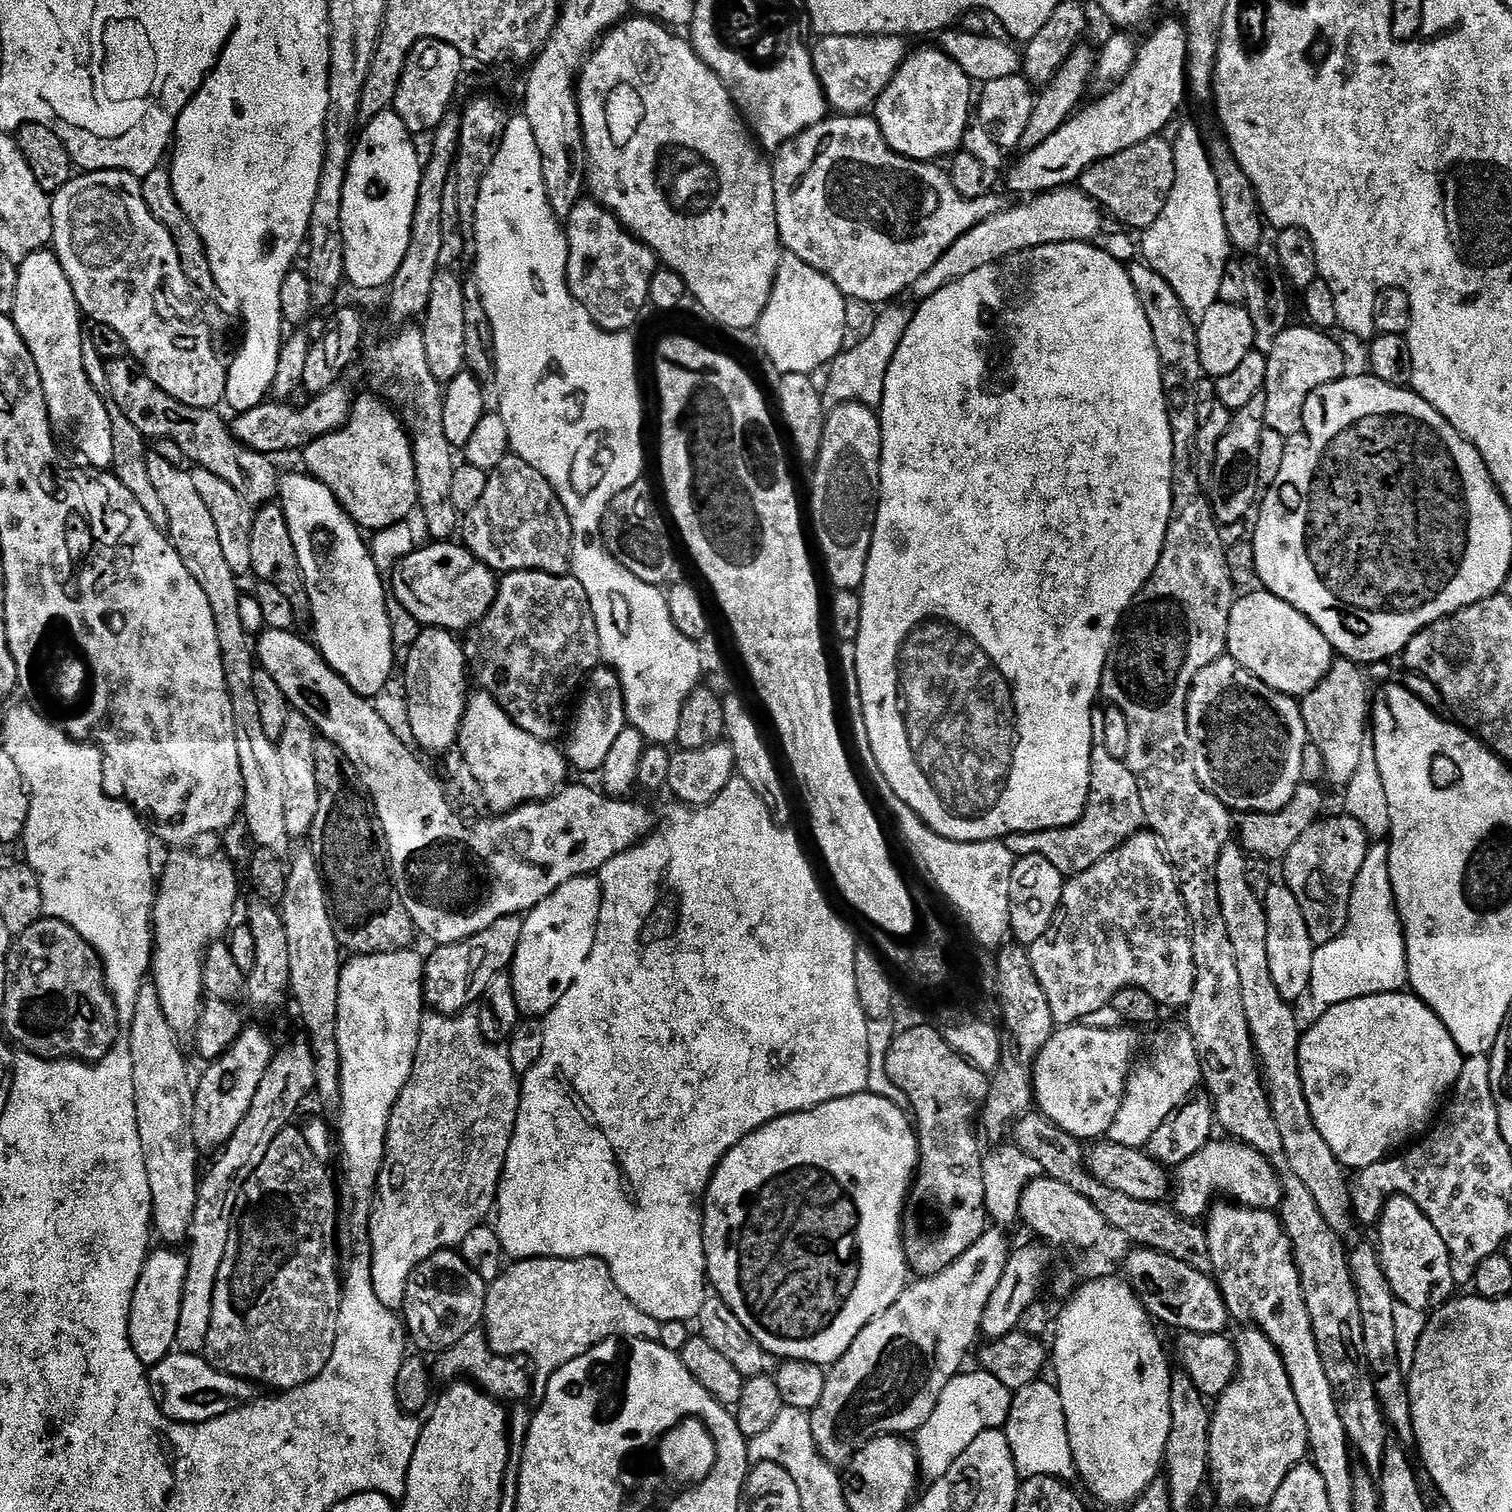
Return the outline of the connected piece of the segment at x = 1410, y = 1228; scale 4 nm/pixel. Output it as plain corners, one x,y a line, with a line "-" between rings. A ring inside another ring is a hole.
1389,1196
1380,1209
1380,1219
1374,1231
1380,1269
1386,1274
1386,1282
1390,1282
1390,1290
1397,1301
1428,1314
1453,1299
1458,1285
1452,1252
1446,1242
1442,1242
1442,1234
1434,1230
1434,1222
1422,1214
1413,1200
1405,1196

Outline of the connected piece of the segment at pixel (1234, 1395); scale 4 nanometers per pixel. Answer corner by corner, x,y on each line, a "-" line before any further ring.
1255,1326
1245,1327
1244,1332
1234,1336
1236,1349
1236,1375
1230,1386
1215,1401
1210,1426
1210,1454
1208,1455
1208,1475
1210,1488
1216,1491
1216,1500
1220,1504
1249,1504
1252,1508
1267,1509
1272,1503
1274,1494
1278,1494
1278,1486
1290,1474
1292,1468
1305,1463
1309,1455
1308,1431
1306,1418
1302,1418
1302,1410
1298,1410
1298,1398
1294,1398
1294,1390
1290,1386
1290,1378
1286,1374
1284,1358

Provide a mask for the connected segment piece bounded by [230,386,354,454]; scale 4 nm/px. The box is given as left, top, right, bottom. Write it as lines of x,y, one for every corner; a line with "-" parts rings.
344,386
326,390
321,396
312,396
305,408
296,409
292,402
265,402
250,410
240,412
237,420
230,424
230,431
237,440
255,452
277,454
303,450
318,438
336,432
348,421
352,413
353,393
348,393

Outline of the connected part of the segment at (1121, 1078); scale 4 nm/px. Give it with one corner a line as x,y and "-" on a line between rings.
1084,1022
1057,1027
1032,1068
1035,1107
1081,1142
1103,1137
1118,1114
1130,1069
1137,1059
1136,1036
1132,1032
1124,1026
1089,1028

